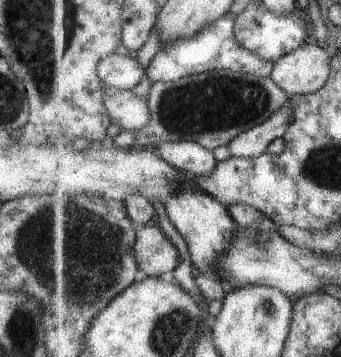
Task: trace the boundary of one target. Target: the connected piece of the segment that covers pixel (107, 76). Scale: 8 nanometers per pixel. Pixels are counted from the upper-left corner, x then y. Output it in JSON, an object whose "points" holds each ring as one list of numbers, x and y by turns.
{"points":[[114,53,101,59,97,72,108,87,131,90,142,81,147,69,144,69,136,58]]}

